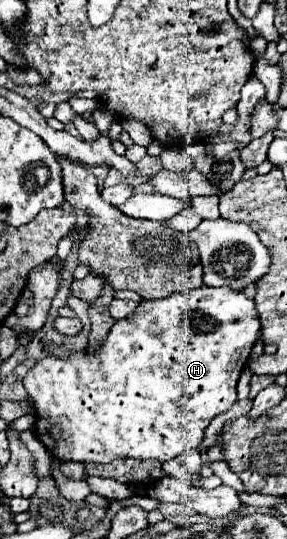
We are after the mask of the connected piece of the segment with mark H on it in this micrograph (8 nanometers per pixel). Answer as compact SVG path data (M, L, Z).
M204 285L194 291L174 293L166 299L142 301L128 319L114 323L106 343L94 355L78 353L78 355L70 355L66 359L46 357L28 371L28 375L24 377L24 387L36 405L36 435L40 437L40 441L48 449L48 453L60 461L104 463L104 465L114 459L126 459L126 457L170 461L170 459L178 457L182 451L186 451L188 447L200 447L202 439L204 439L204 429L210 425L210 421L216 415L224 413L236 401L236 383L240 379L240 373L248 367L250 351L258 339L258 333L260 333L260 319L258 319L254 301L248 299L242 291L230 291L230 287L206 287Z

